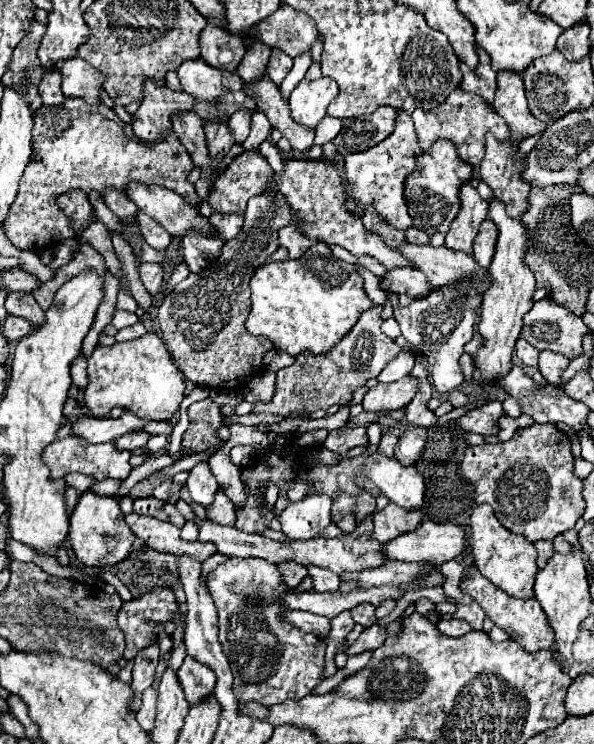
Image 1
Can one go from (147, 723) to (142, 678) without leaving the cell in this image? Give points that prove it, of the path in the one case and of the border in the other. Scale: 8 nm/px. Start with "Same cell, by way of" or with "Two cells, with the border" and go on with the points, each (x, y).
Two cells, with the border (138, 711), (140, 708), (140, 703), (142, 703), (143, 692), (145, 692), (145, 690), (149, 688), (149, 686), (153, 685)

